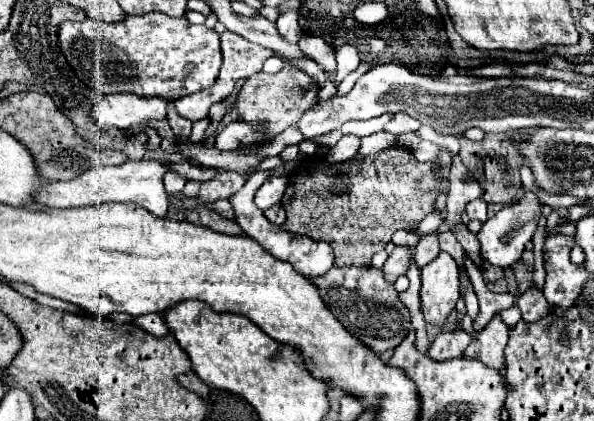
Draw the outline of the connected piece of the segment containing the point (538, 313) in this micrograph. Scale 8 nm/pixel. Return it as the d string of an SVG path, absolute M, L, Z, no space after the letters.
M532 285L524 295L518 297L518 307L522 311L522 319L528 323L542 319L550 311L550 305L542 295L542 289L538 289L536 285Z

